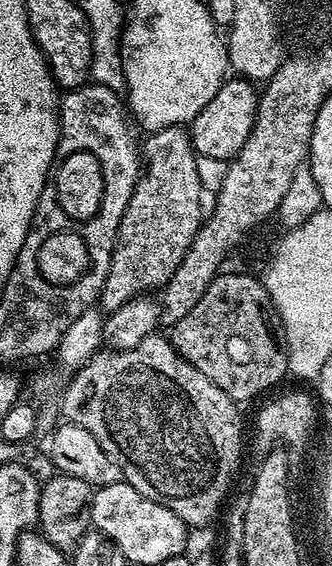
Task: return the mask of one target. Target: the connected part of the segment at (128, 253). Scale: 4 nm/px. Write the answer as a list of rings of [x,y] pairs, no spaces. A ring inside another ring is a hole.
[[[185,126],[168,127],[151,131],[145,138],[146,143],[144,139],[140,147],[142,164],[136,189],[118,226],[118,239],[114,242],[108,277],[104,281],[104,289],[100,296],[101,310],[106,313],[120,309],[122,305],[128,305],[128,301],[132,301],[138,295],[154,293],[165,287],[172,273],[176,273],[180,261],[184,261],[184,253],[188,253],[198,228],[204,222],[202,175],[198,172],[200,159],[191,144],[189,130]]]

